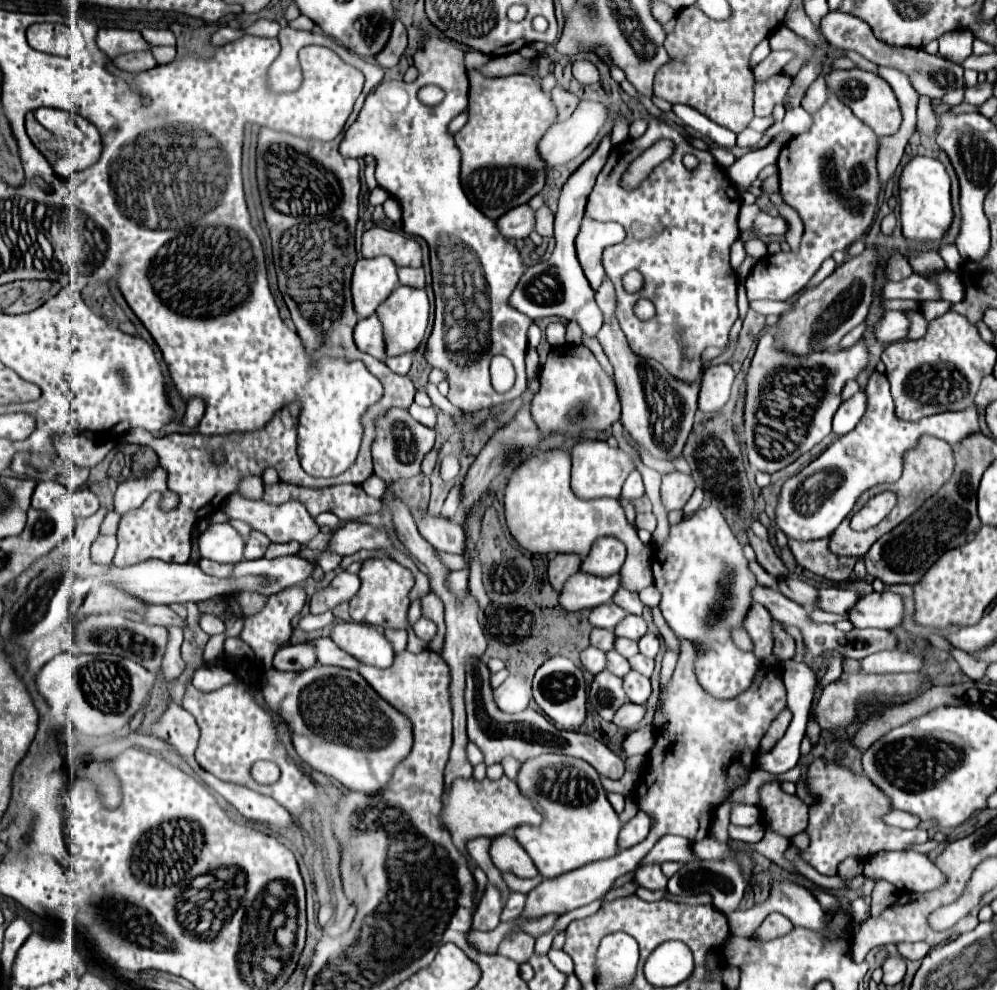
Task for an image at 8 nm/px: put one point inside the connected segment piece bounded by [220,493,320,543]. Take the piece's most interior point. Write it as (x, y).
(290, 521)

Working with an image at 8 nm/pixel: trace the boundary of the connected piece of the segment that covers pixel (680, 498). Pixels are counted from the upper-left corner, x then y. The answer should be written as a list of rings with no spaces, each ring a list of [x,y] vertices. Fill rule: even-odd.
[[[670,473],[662,477],[660,499],[666,511],[682,509],[694,491],[694,479],[684,473]]]

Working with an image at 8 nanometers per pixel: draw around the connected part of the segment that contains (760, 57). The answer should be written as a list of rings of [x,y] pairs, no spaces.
[[[764,39],[764,41],[754,49],[754,53],[750,55],[750,65],[752,65],[752,67],[758,65],[760,61],[764,61],[764,59],[768,57],[768,53],[770,53],[770,45],[768,45],[768,39]]]

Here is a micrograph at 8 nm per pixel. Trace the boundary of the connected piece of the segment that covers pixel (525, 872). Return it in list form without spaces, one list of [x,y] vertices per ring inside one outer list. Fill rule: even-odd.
[[[506,833],[506,837],[496,837],[490,843],[490,859],[502,873],[514,873],[516,877],[536,877],[536,865],[522,845]]]

